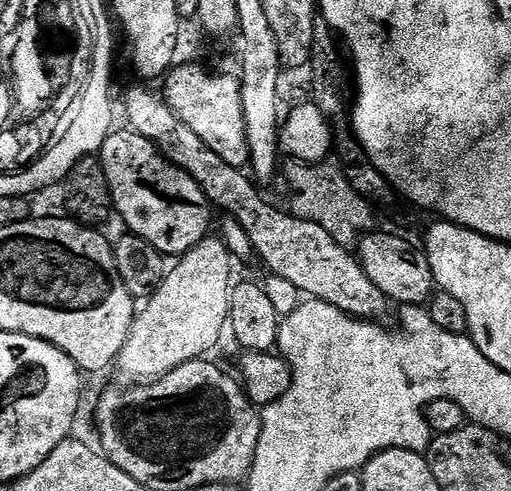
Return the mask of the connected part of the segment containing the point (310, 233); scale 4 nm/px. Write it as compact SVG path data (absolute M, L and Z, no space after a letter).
M138 84L126 94L126 118L129 129L135 130L144 140L148 140L176 168L188 172L196 184L204 192L211 207L218 206L223 215L237 220L240 228L248 232L248 240L252 244L255 255L267 266L269 273L283 277L294 284L302 296L315 302L327 302L340 312L350 314L354 318L364 318L368 322L381 323L392 309L392 303L372 280L368 280L368 272L364 272L362 263L347 247L336 244L320 224L312 224L308 220L300 220L295 214L285 209L277 210L270 202L262 199L257 190L255 179L245 169L232 167L225 160L220 160L180 116L168 108L165 98L157 89L149 90L149 85Z

